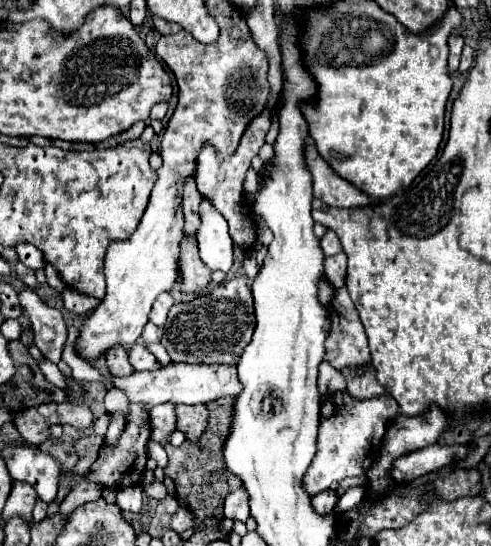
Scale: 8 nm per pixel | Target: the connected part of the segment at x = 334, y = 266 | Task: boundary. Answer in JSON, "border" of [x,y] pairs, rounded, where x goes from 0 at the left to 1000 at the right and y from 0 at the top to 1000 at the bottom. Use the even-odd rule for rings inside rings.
{"border":[[[705,465],[668,469],[660,487],[664,487],[664,513],[672,516],[672,524],[680,524],[684,531],[697,527],[705,509]]]}

